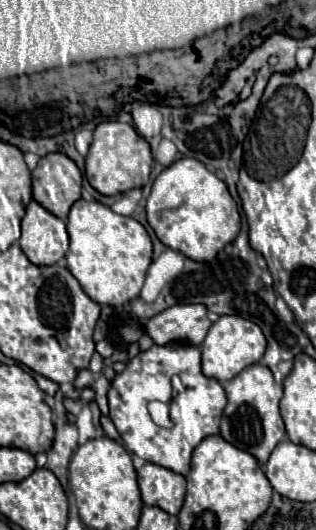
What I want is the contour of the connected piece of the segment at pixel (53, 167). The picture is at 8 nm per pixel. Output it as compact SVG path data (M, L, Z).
M48 153L46 157L40 157L38 167L32 171L32 197L34 197L34 201L38 201L52 215L66 219L70 207L80 199L80 191L82 191L82 173L72 159L68 159L62 153Z

